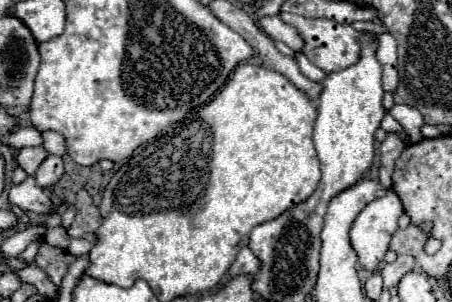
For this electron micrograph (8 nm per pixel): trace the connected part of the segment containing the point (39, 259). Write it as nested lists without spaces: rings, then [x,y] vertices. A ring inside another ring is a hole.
[[[44,244],[36,258],[34,258],[34,264],[38,264],[50,278],[54,284],[60,286],[68,266],[74,262],[74,256],[70,256],[66,250],[60,250],[60,248],[52,248],[48,244]]]

